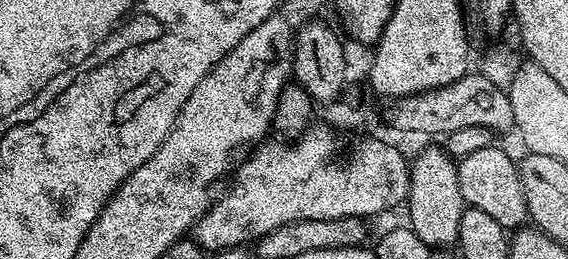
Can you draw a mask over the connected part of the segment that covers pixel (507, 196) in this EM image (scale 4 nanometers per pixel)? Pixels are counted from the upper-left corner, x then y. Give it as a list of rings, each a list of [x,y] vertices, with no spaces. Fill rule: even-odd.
[[[494,144],[487,148],[479,148],[476,152],[471,152],[471,156],[459,159],[457,162],[459,192],[466,207],[487,212],[492,219],[506,228],[517,228],[526,221],[529,209],[523,196],[523,184],[519,180],[517,162],[507,151],[500,150],[499,146]]]

